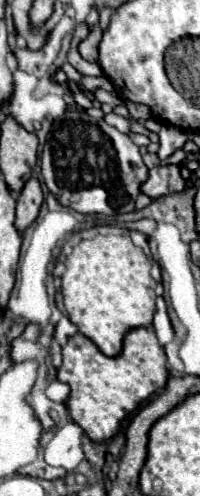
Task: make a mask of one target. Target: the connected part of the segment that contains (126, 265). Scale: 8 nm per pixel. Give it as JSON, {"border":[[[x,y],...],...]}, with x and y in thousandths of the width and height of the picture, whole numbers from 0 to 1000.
{"border":[[[490,474],[450,486],[400,486],[330,522],[330,550],[310,554],[320,619],[390,667],[480,692],[520,716],[580,720],[640,667],[760,655],[780,567],[750,542],[760,534],[720,506],[620,474]]]}

